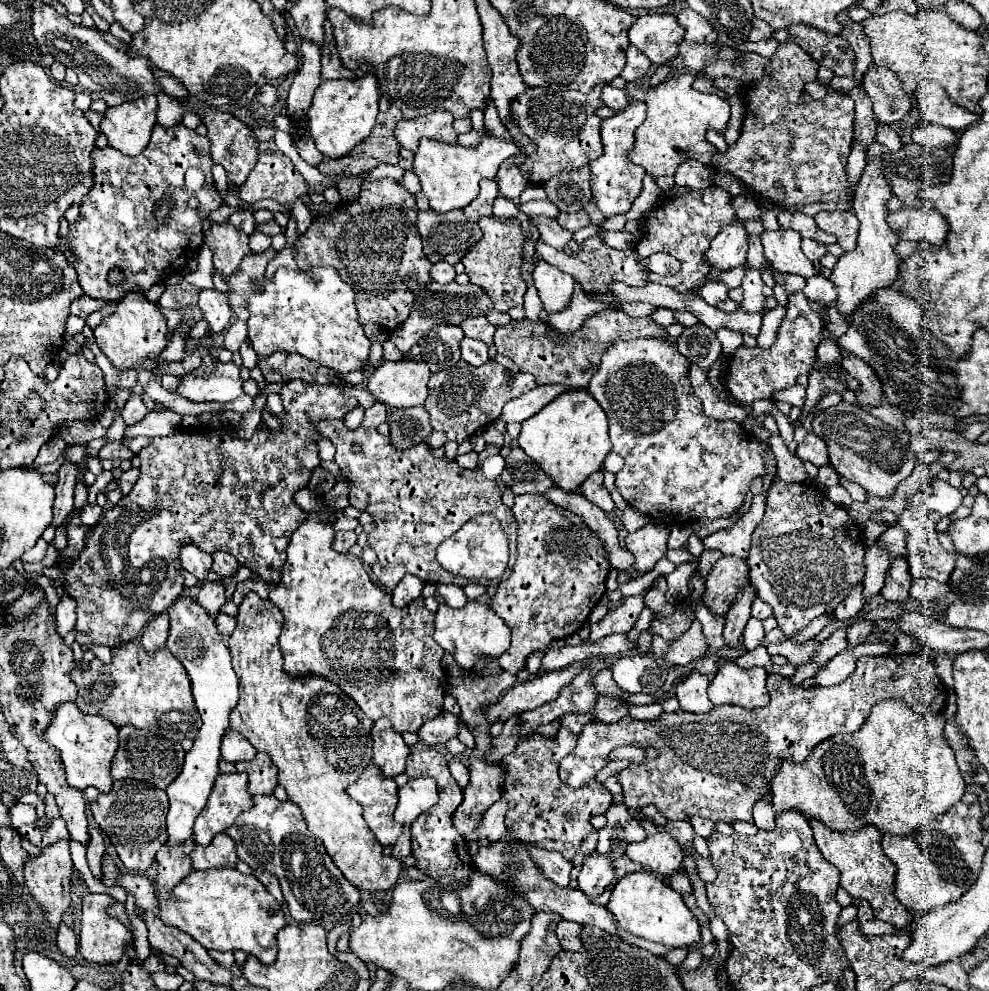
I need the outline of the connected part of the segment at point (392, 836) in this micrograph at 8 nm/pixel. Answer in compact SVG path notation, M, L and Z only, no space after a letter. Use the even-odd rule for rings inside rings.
M369 764L361 778L349 786L349 796L363 806L363 818L381 846L393 846L403 826L393 820L397 806L397 784L385 778L377 764Z

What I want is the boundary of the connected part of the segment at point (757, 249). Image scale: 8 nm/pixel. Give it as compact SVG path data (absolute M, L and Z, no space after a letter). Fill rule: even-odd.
M751 236L751 238L749 238L749 252L747 252L747 262L749 262L749 266L753 266L755 270L759 270L763 264L767 264L767 268L771 270L771 264L767 262L767 258L765 258L765 254L763 254L761 236Z

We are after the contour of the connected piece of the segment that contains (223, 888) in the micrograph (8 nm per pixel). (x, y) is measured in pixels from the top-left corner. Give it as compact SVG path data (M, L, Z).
M191 870L171 892L157 892L159 918L167 926L175 926L197 940L207 950L243 950L259 958L261 964L271 964L277 956L275 934L285 926L283 910L267 888L255 878L239 870Z

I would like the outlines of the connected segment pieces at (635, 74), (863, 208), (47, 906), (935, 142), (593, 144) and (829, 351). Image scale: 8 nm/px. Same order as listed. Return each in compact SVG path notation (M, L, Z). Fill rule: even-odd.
M633 44L627 48L627 66L625 70L621 72L621 78L627 80L627 82L635 82L635 80L641 80L651 68L651 62L649 58L639 50L635 48Z
M877 156L865 166L859 186L855 190L855 198L853 198L853 212L859 220L857 248L853 252L841 256L829 276L829 280L837 288L835 308L847 322L851 322L851 314L855 312L855 308L859 308L865 300L869 300L877 290L893 286L899 278L899 256L893 250L893 246L899 240L897 240L897 236L893 236L893 230L887 228L887 224L885 224L885 216L889 212L885 204L891 196L893 196L893 192L887 186L887 180L881 172L881 158Z
M59 840L51 846L43 848L41 856L29 856L29 864L23 870L25 886L29 888L29 894L33 896L33 900L41 906L45 920L53 932L57 932L57 928L61 924L61 916L71 904L71 896L69 896L71 872L73 872L73 862L69 856L69 842L67 840Z
M927 124L927 126L921 126L921 128L915 128L911 132L911 140L921 144L921 146L951 146L957 138L955 134L949 130L949 128L943 128L943 126L935 126L935 124Z
M527 88L527 92L513 102L513 118L521 132L537 144L537 152L519 166L521 174L539 186L561 170L577 170L601 156L601 118L595 116L600 106L603 106L601 88L594 88L589 94L570 90L564 96L561 92L545 92L545 88Z
M823 340L817 348L817 360L829 360L829 364L833 364L833 360L841 362L841 350L837 346L837 342L833 340Z

